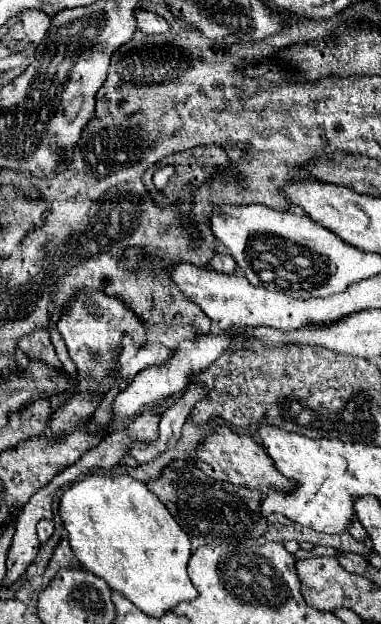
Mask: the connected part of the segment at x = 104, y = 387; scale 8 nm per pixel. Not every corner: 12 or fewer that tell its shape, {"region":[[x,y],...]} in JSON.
{"region":[[80,291],[60,317],[84,391],[122,391],[122,337],[146,343],[122,299]]}

